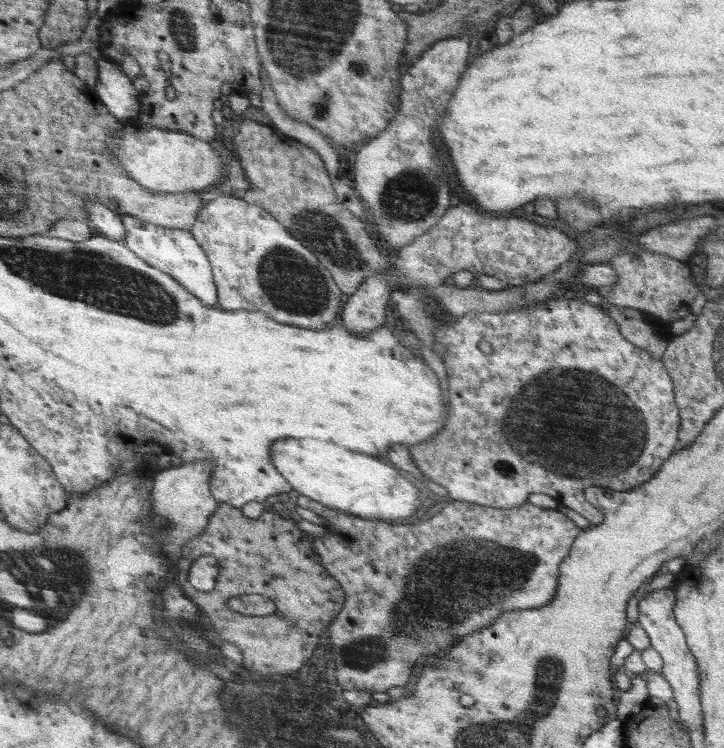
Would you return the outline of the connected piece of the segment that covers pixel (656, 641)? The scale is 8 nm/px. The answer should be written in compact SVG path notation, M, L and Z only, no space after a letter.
M655 589L640 597L639 601L638 623L649 636L651 647L663 660L660 673L669 681L670 688L673 688L673 700L678 704L679 718L691 731L703 730L704 709L699 701L700 679L697 660L690 654L688 645L685 644L685 634L677 623L676 613L674 613L674 606L677 604L676 592L674 589Z

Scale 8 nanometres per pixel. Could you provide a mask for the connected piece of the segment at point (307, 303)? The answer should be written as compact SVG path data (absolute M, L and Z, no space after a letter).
M240 194L216 197L201 208L197 222L189 231L210 252L220 309L262 311L280 324L316 331L326 328L338 314L342 292L332 282L329 269L260 205L242 200Z

